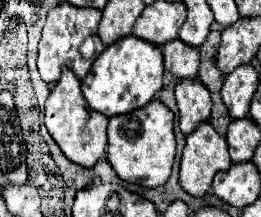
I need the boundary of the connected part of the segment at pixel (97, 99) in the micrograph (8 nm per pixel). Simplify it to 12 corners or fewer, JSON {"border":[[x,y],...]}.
{"border":[[129,34],[81,80],[91,108],[133,112],[163,88],[163,54]]}

